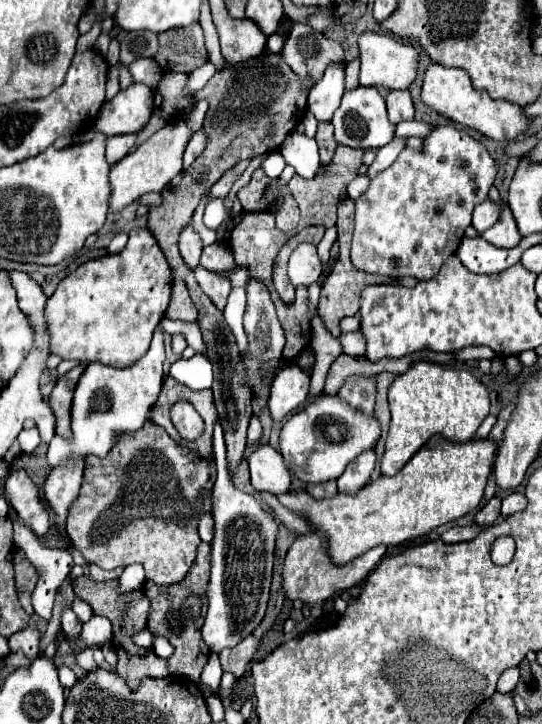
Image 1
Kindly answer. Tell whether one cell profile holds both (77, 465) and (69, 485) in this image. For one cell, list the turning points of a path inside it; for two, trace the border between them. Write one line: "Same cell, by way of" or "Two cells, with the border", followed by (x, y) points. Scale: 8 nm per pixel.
Same cell, by way of (75, 475)

